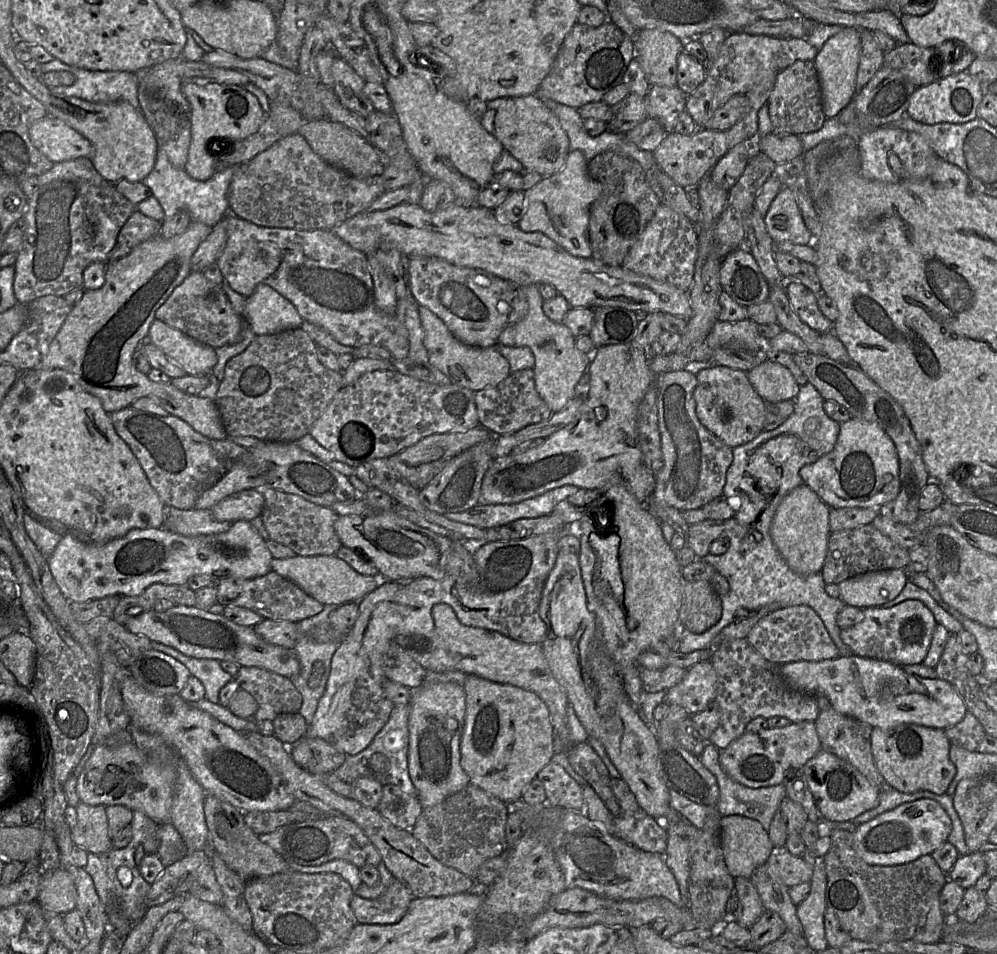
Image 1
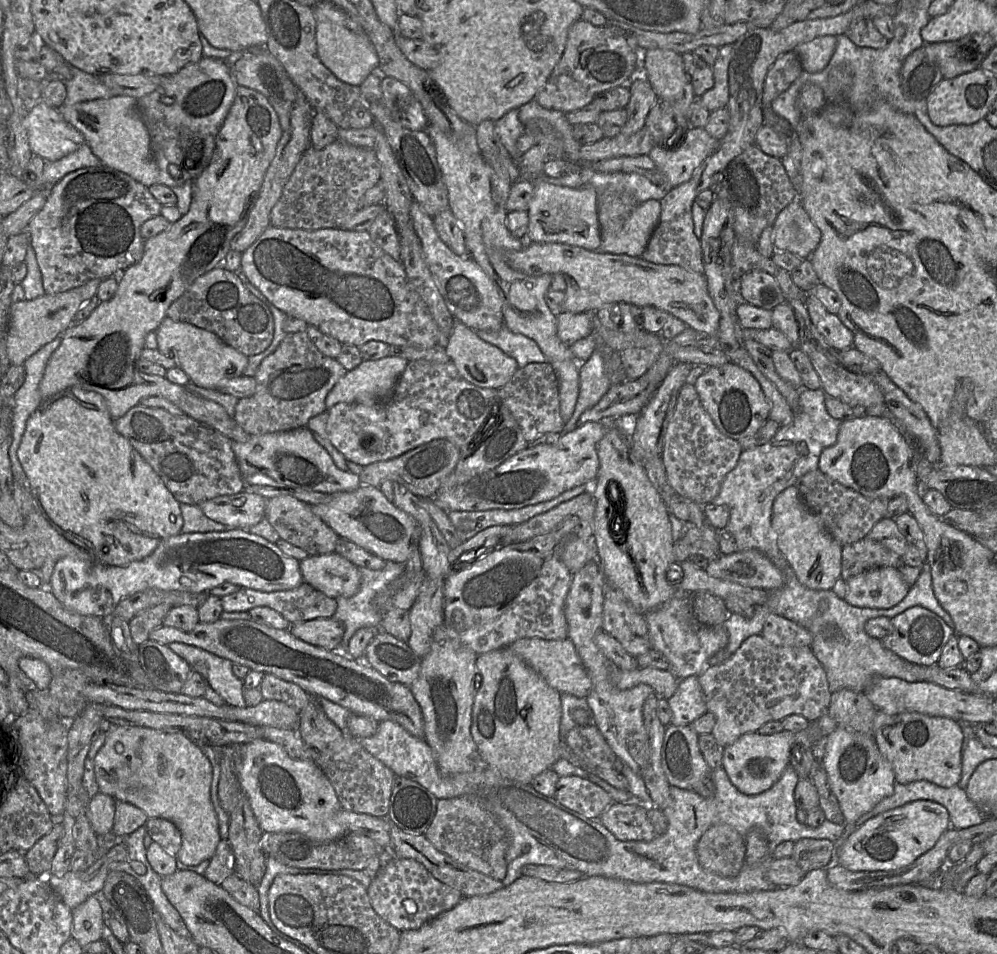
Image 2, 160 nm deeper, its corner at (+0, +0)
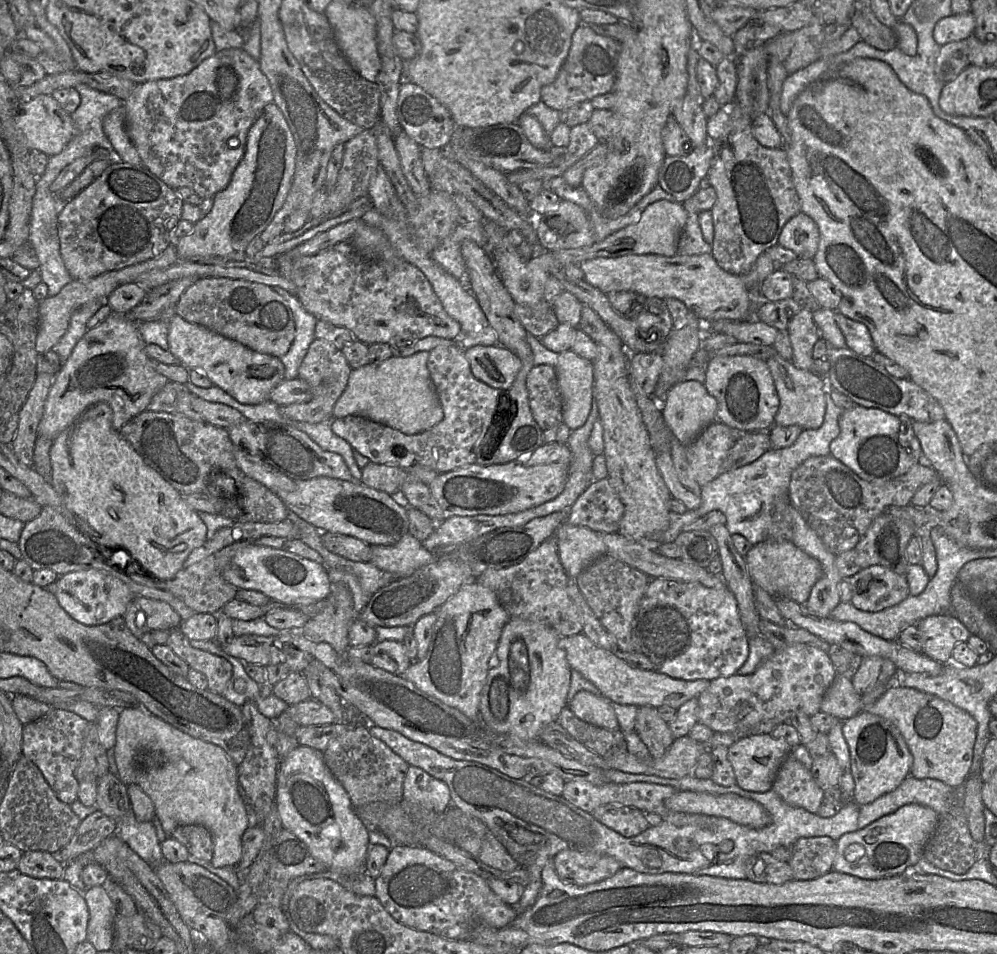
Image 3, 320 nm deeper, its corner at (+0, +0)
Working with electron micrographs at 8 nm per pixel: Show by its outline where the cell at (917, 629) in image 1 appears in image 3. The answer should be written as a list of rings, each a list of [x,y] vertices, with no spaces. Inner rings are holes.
[[[930,615],[920,620],[916,627],[923,639],[922,653],[942,664],[951,662],[951,654],[959,642],[971,636],[967,627],[952,615]]]

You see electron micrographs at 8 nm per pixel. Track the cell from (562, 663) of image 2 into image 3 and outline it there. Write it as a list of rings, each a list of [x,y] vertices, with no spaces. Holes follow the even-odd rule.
[[[582,633],[571,637],[561,637],[559,646],[565,651],[570,668],[581,673],[586,680],[600,690],[603,697],[612,703],[654,708],[670,706],[677,710],[688,700],[698,698],[710,684],[709,680],[682,680],[655,670],[634,668],[627,664],[620,653],[598,647]]]

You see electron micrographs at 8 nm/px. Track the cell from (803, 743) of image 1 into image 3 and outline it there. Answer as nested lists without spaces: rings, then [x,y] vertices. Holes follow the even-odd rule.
[[[771,734],[744,737],[728,748],[737,785],[750,792],[767,792],[772,789],[776,774],[791,752],[791,747],[783,739],[775,739]]]

